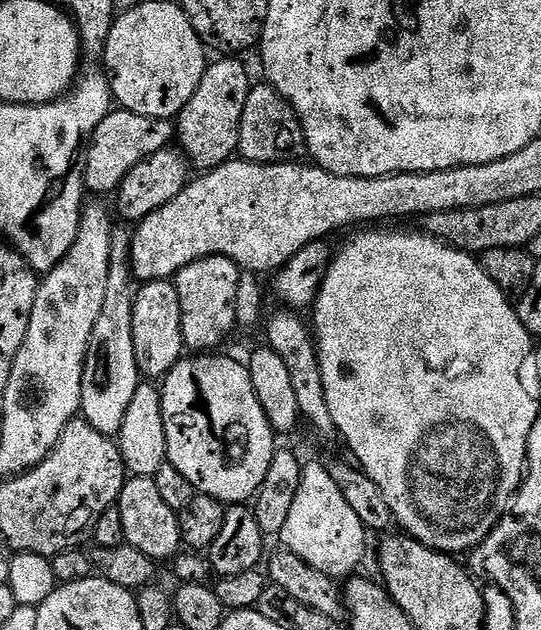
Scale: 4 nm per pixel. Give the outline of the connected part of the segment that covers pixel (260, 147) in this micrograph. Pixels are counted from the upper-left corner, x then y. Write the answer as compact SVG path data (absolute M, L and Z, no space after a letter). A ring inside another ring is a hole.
M266 81L257 82L246 97L238 155L249 163L299 163L308 155L304 126L300 124L296 110Z

